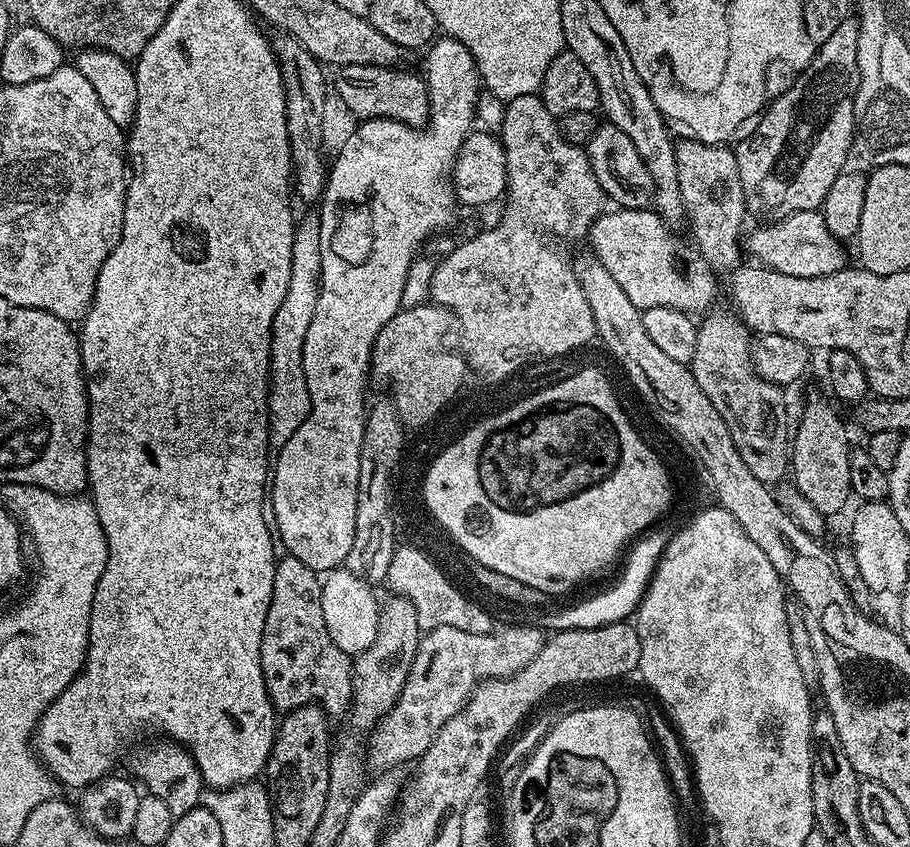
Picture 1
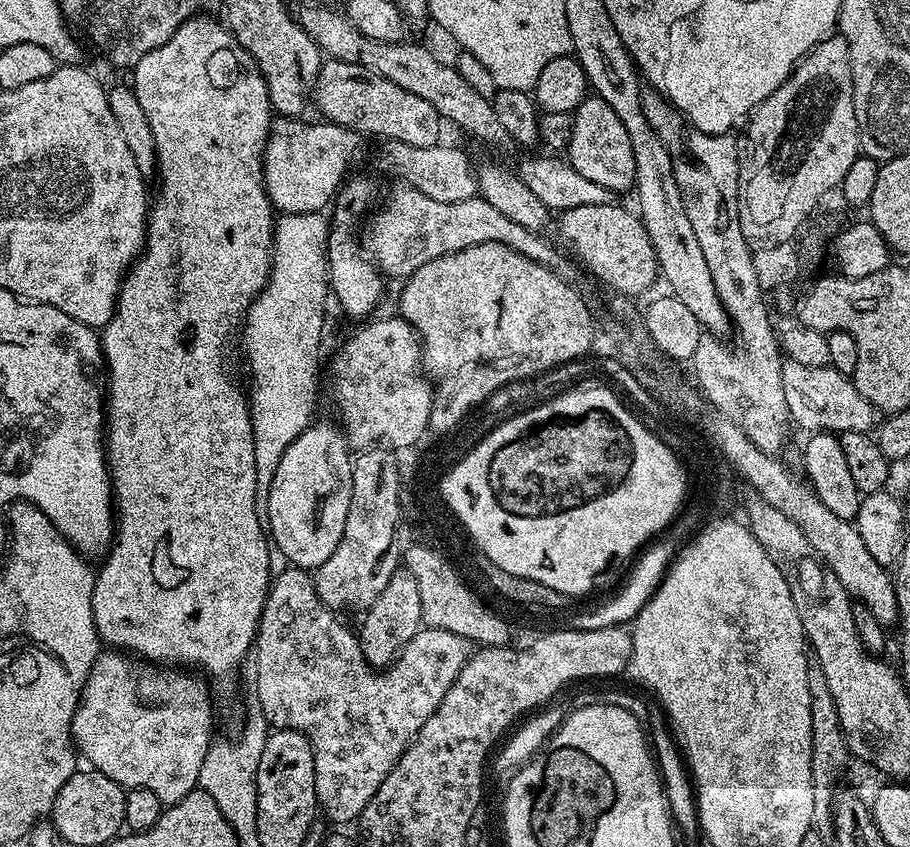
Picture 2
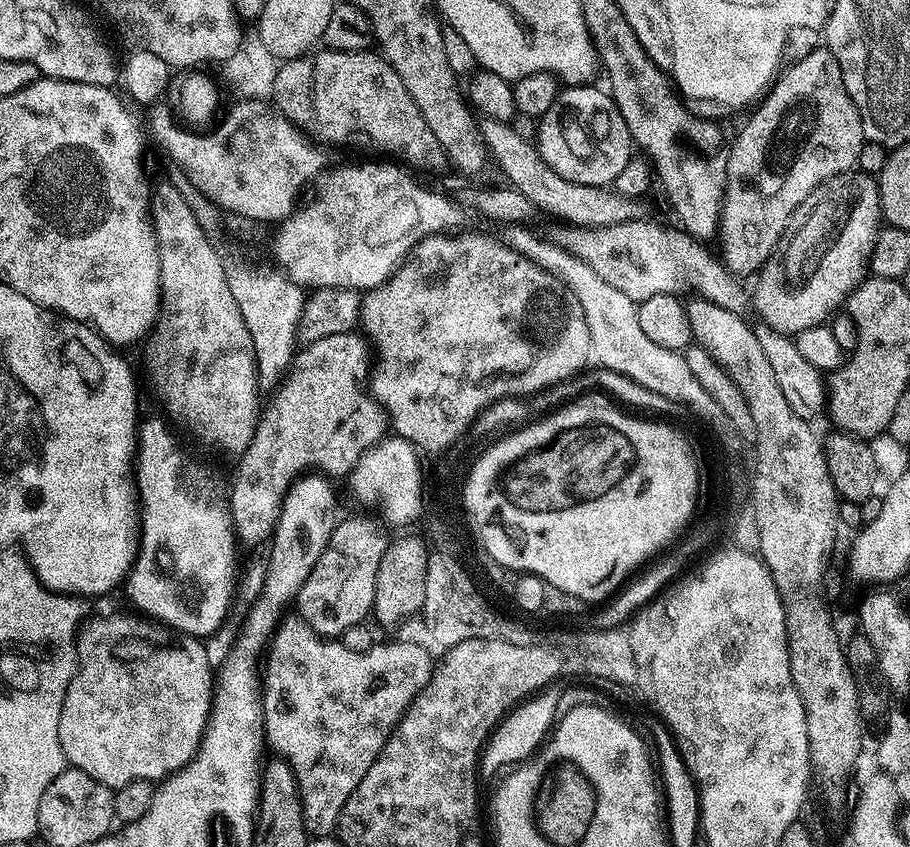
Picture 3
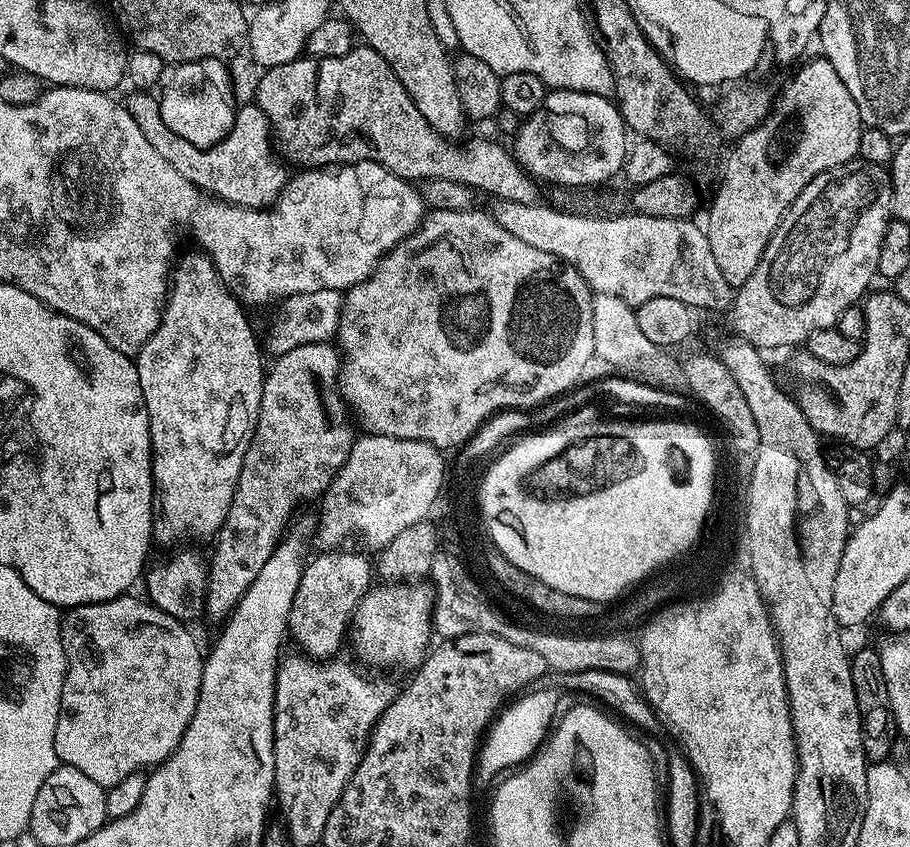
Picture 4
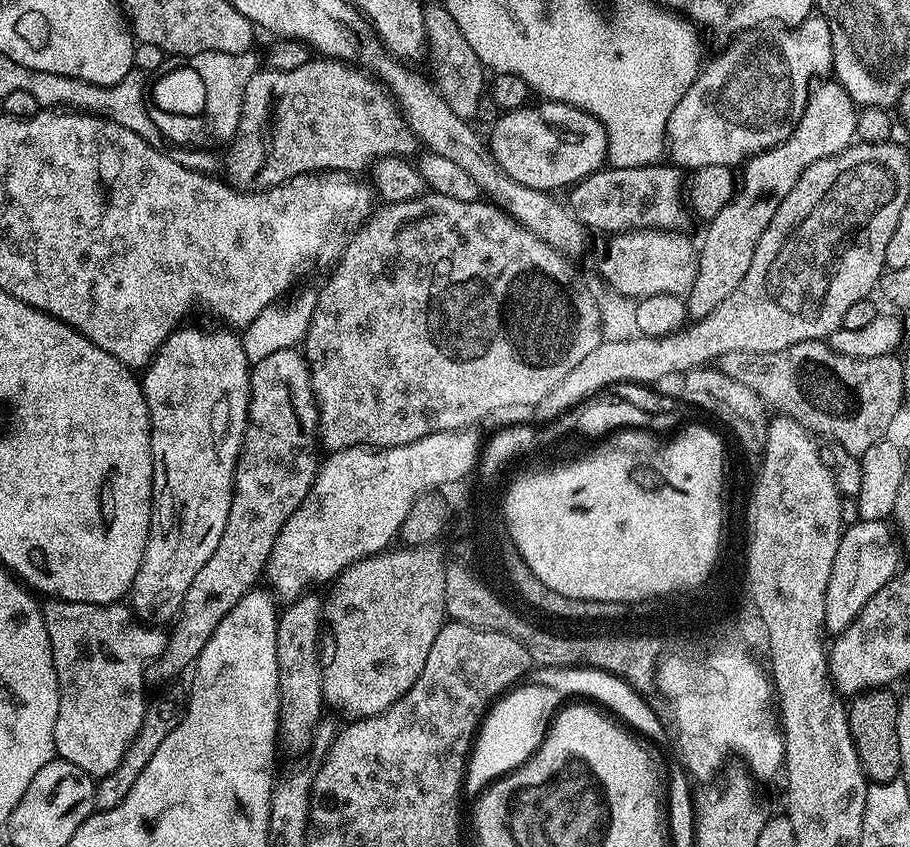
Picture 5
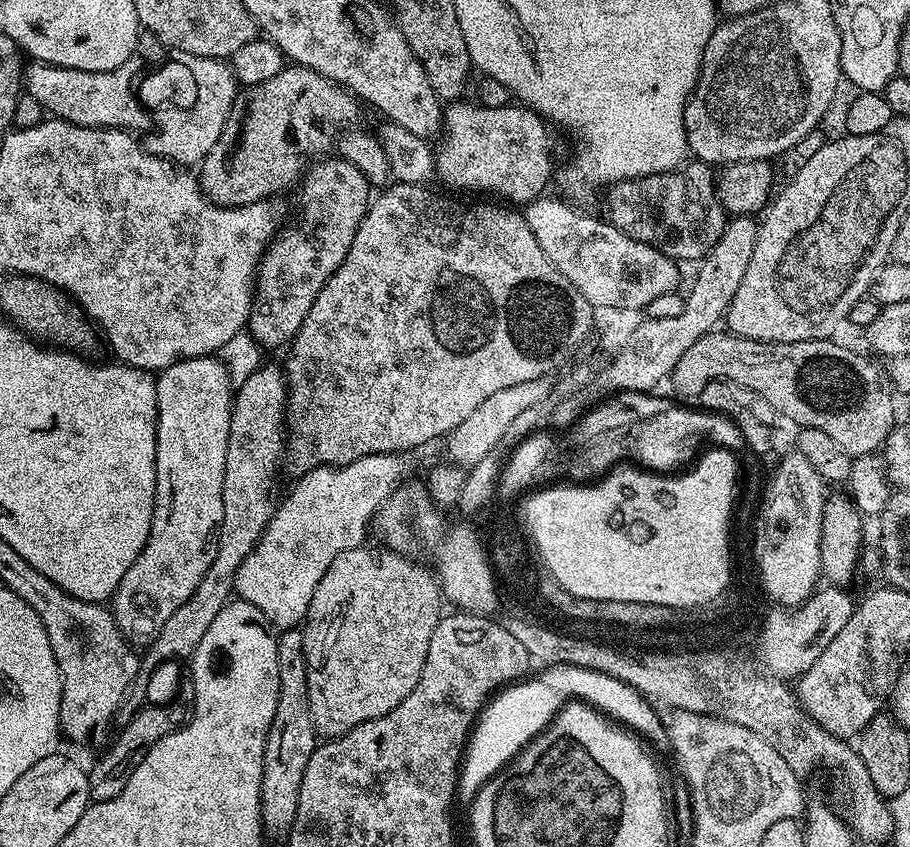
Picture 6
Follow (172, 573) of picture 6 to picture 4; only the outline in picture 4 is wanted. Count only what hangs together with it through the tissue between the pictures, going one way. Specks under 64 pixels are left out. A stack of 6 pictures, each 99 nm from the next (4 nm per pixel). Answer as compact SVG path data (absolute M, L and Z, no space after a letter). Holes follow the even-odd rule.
M195 250L196 252L188 252L179 257L175 261L174 268L170 277L170 287L168 289L168 302L164 305L164 313L160 319L160 325L154 330L152 337L140 347L139 352L135 353L134 359L136 362L136 369L138 370L138 382L142 382L142 398L146 402L146 414L148 415L148 421L150 422L150 438L152 439L152 478L154 481L154 492L158 497L158 519L154 524L154 536L157 541L160 540L184 540L187 536L193 536L196 540L204 540L209 536L209 538L215 537L220 531L220 527L224 525L224 519L226 514L230 510L232 505L232 499L234 498L234 490L238 486L238 474L242 474L242 462L246 458L246 450L250 446L250 442L254 438L254 430L258 426L258 410L262 406L262 386L264 385L264 378L266 375L266 360L264 364L264 358L266 359L265 353L262 351L262 344L259 340L256 341L256 332L252 329L252 324L248 321L248 316L244 311L246 311L245 305L241 301L237 300L235 296L232 295L231 288L225 284L224 279L218 274L218 270L214 266L212 257L208 255L207 252L203 250Z

